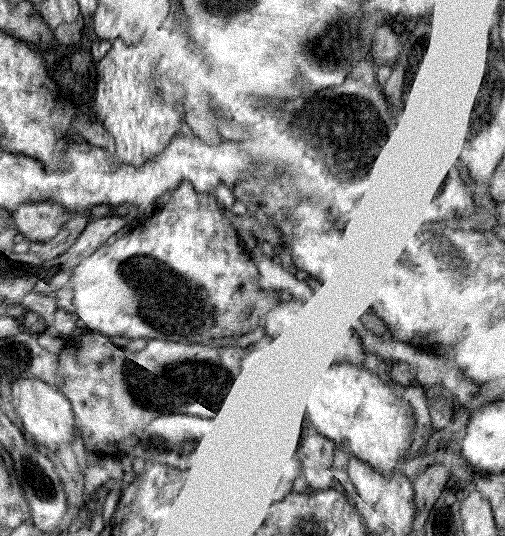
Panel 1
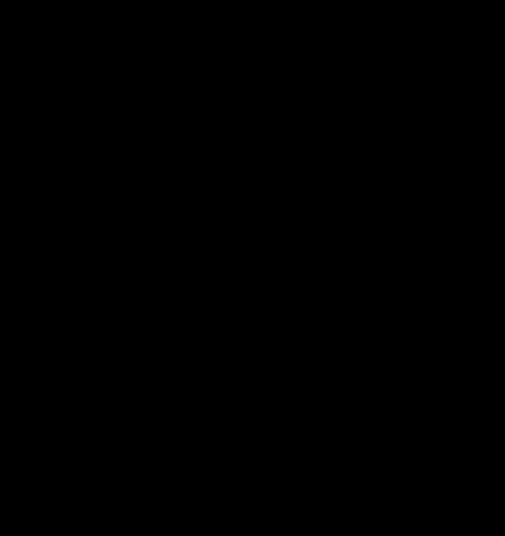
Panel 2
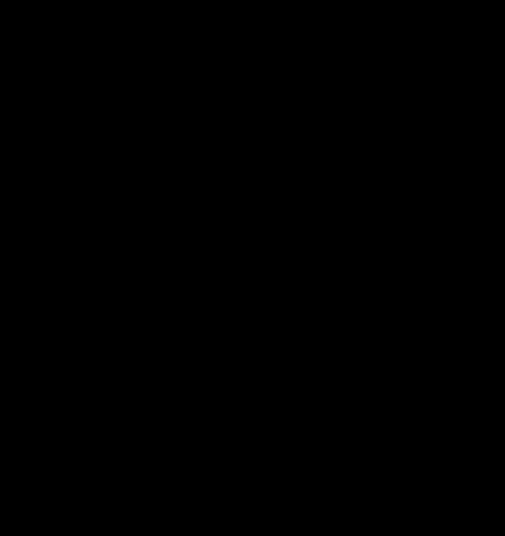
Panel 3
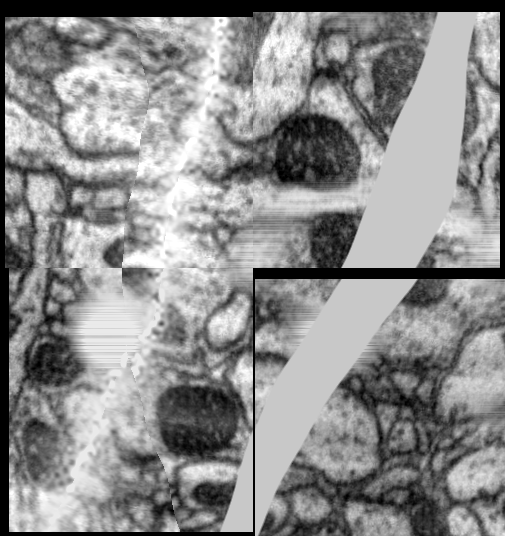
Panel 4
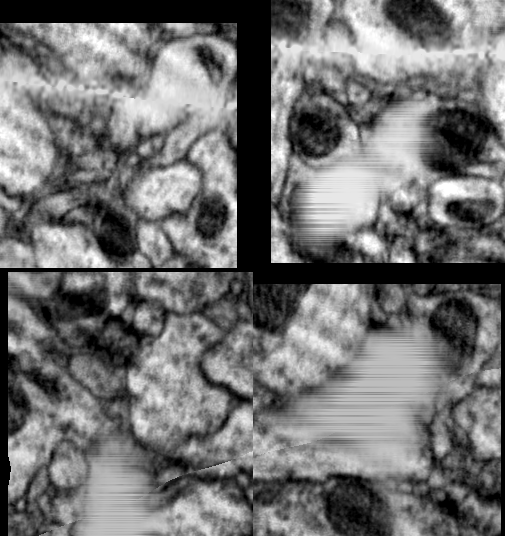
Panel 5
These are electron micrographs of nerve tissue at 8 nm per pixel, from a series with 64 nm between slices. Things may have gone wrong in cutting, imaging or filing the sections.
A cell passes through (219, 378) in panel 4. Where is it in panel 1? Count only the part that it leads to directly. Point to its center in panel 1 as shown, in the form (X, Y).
(252, 338)

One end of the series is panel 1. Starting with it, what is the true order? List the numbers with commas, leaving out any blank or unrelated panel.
1, 4, 5

